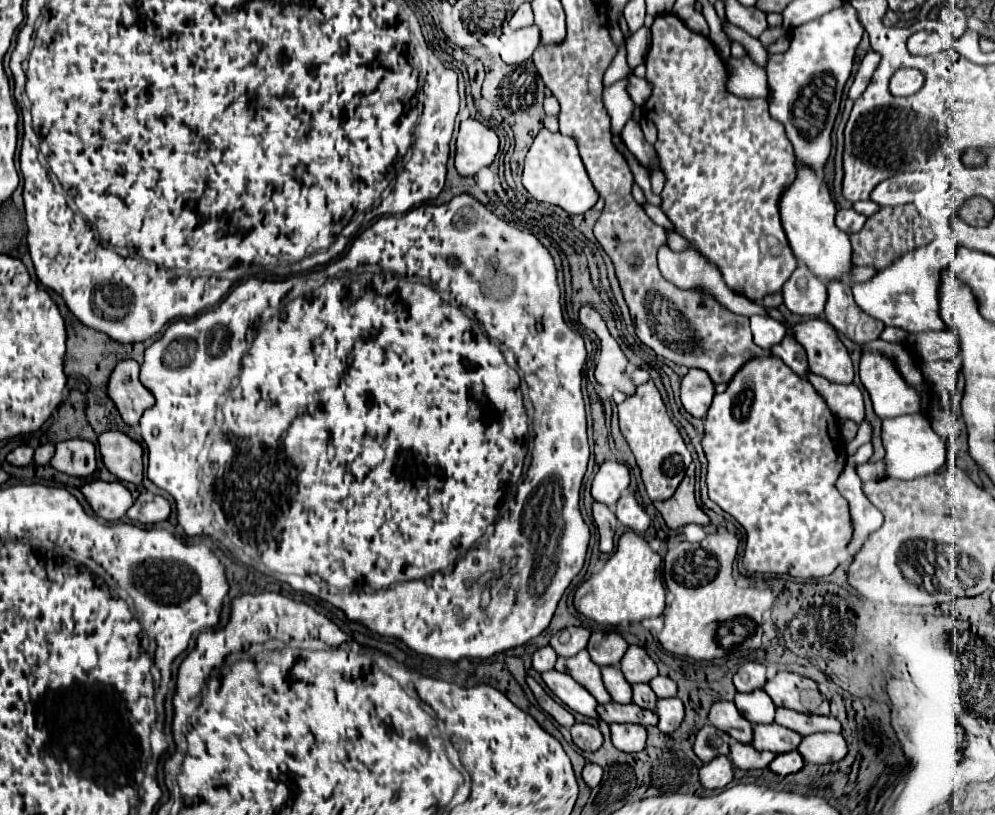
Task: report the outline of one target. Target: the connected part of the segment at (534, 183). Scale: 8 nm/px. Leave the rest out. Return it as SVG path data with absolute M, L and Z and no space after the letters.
M542 128L540 134L534 138L534 144L526 156L522 184L538 202L556 204L570 214L584 214L598 202L598 192L594 190L586 168L578 158L576 142L560 132L552 134L546 128Z

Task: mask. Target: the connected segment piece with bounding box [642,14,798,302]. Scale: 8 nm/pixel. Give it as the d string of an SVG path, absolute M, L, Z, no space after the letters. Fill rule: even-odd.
M662 14L652 24L646 80L652 84L652 94L646 100L646 106L642 106L642 114L658 128L658 142L654 148L662 172L666 174L662 210L674 222L676 230L722 270L726 284L734 292L754 302L762 300L766 294L778 292L798 266L778 212L782 192L796 178L796 158L782 124L770 118L768 100L748 100L730 94L726 88L726 64L718 56L714 44L704 34L686 28L674 14Z

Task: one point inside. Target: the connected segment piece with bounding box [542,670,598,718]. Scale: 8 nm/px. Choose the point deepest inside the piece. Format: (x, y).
(576, 697)

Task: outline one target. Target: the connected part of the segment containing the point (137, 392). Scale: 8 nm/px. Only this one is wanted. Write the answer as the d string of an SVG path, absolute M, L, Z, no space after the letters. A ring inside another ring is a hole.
M124 358L116 364L108 378L108 396L114 400L122 420L136 426L142 412L154 404L154 396L138 380L140 364L136 360Z

